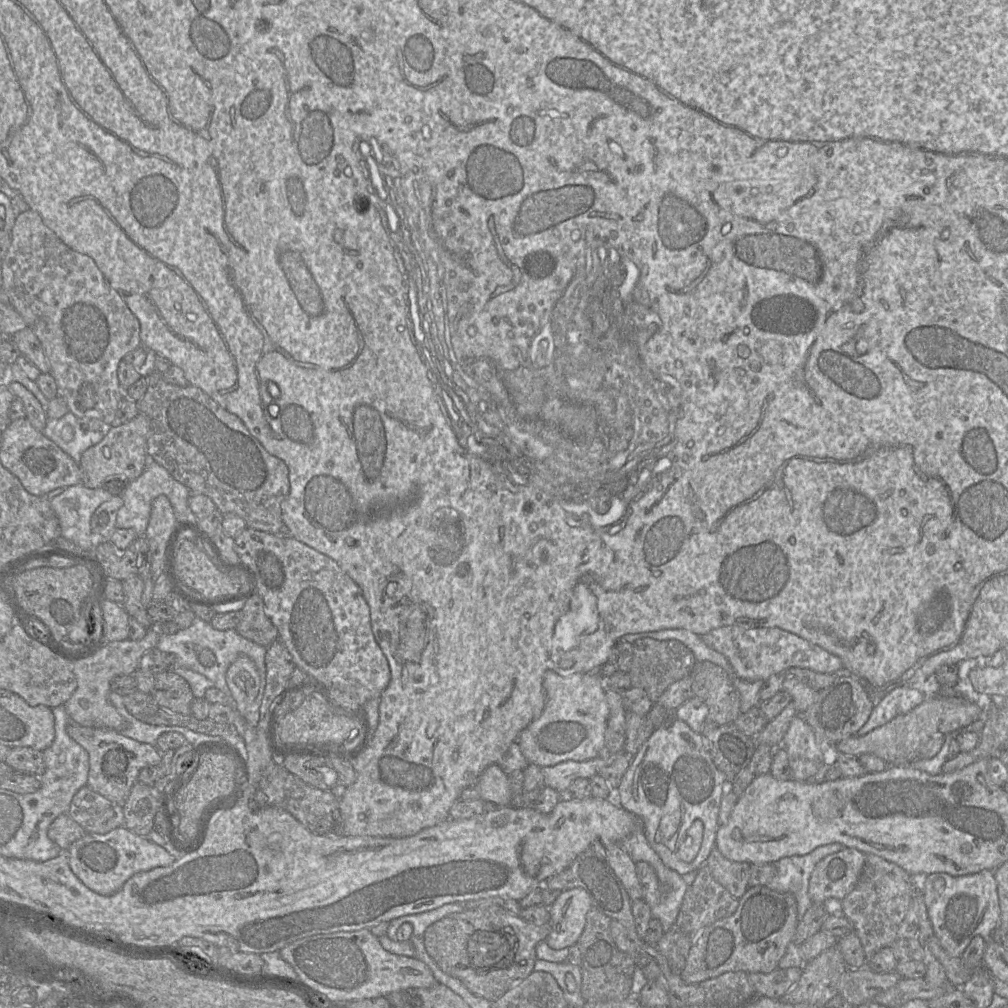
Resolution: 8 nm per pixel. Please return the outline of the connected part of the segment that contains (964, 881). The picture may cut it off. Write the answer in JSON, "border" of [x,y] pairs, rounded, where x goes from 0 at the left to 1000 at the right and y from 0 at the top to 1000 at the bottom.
{"border":[[[974,863],[955,869],[925,866],[918,870],[906,870],[906,882],[908,875],[914,875],[927,928],[942,948],[952,950],[967,929],[983,932],[992,914],[992,898],[986,864]]]}

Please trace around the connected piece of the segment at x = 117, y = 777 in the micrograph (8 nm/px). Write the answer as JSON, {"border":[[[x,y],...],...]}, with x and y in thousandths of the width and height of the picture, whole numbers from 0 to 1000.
{"border":[[[70,714],[66,727],[88,748],[87,781],[119,800],[123,799],[137,775],[139,765],[155,760],[161,754],[161,746],[154,740],[125,731],[112,723],[83,721]]]}

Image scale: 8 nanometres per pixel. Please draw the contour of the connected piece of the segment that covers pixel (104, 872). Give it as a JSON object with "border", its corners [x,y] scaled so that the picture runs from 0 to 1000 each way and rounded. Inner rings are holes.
{"border":[[[123,819],[105,827],[86,826],[73,835],[66,844],[72,866],[91,884],[108,889],[118,884],[124,875],[138,865],[172,857],[175,851],[164,841],[138,829]]]}

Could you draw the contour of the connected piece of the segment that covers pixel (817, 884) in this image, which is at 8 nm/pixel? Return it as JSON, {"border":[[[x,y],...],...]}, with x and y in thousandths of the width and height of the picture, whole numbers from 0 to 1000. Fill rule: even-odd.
{"border":[[[848,841],[821,848],[813,853],[804,870],[802,888],[807,897],[815,898],[821,891],[837,892],[849,880],[855,866],[859,848]]]}

